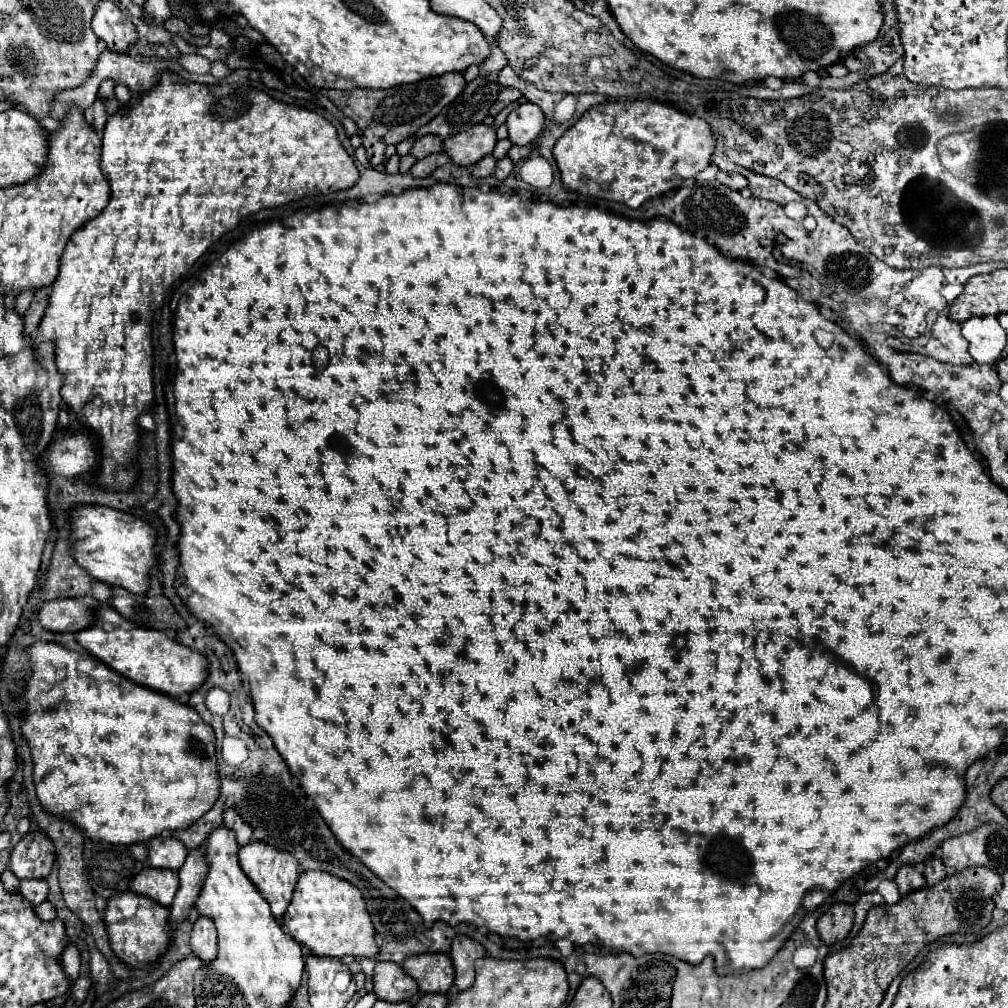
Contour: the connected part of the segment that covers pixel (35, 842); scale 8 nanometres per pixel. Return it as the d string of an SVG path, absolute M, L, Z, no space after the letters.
M29 832L13 848L9 868L19 880L47 878L55 864L53 842L43 832Z

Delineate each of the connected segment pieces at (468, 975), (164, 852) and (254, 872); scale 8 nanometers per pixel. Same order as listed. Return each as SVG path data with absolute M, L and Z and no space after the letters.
M455 936L451 944L451 960L455 966L455 986L459 990L467 990L475 982L473 964L477 958L485 956L485 948L469 936Z
M155 836L147 842L147 866L179 870L187 858L187 848L171 836Z
M249 842L247 846L243 846L239 850L239 864L243 868L243 872L249 876L249 880L257 886L257 890L265 896L265 900L271 906L271 912L277 920L281 920L281 916L285 914L293 890L295 890L295 882L297 882L297 860L293 858L293 854L277 850L275 846L267 846L265 842Z

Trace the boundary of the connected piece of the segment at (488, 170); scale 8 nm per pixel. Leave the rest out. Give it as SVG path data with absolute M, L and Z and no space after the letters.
M489 154L489 156L485 156L485 158L481 158L477 164L473 164L471 166L471 174L475 176L475 178L483 178L483 176L491 176L493 174L493 170L495 170L495 158L493 158L493 154Z

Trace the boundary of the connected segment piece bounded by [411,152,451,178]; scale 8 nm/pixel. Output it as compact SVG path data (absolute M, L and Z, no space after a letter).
M439 152L439 154L429 154L425 158L421 158L419 162L413 164L411 168L411 174L417 176L417 178L423 178L423 176L429 176L437 166L443 166L447 164L451 158L445 154L445 152Z

